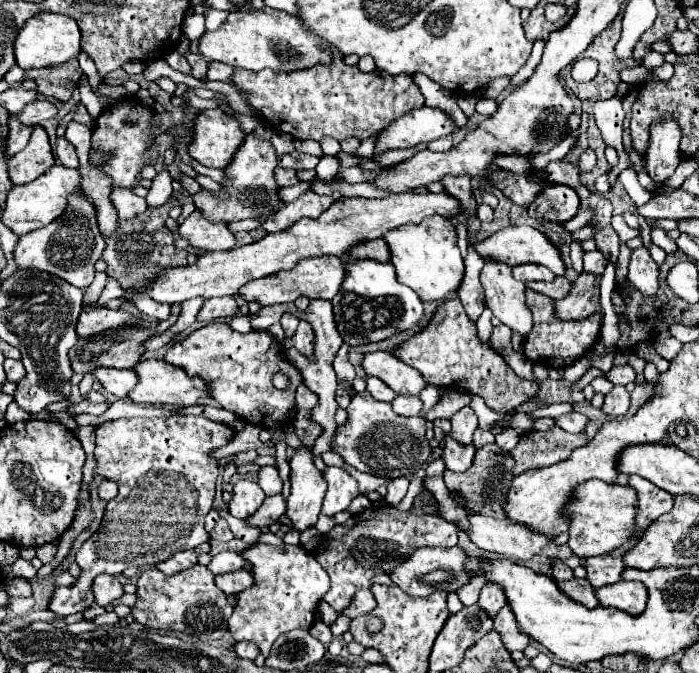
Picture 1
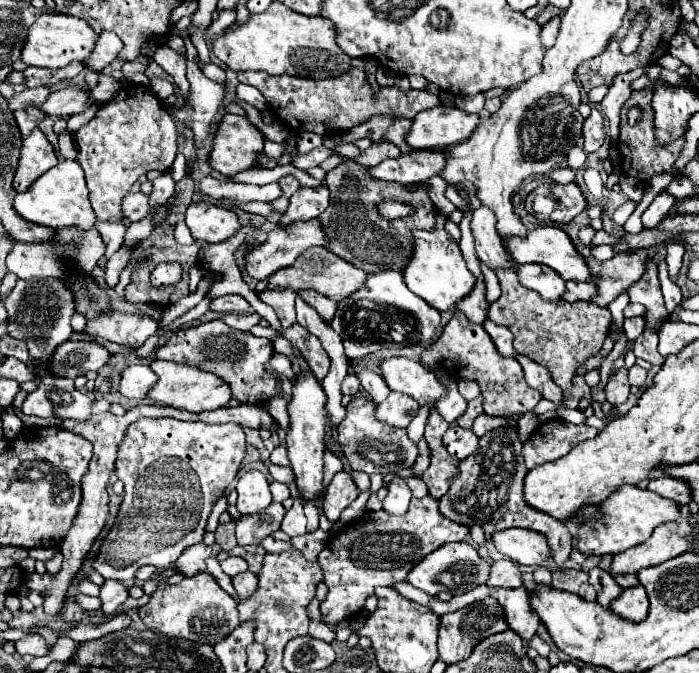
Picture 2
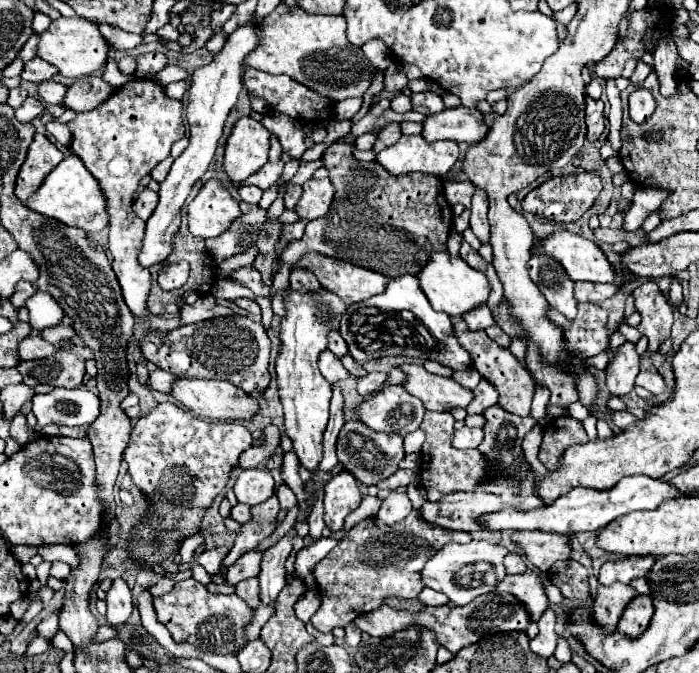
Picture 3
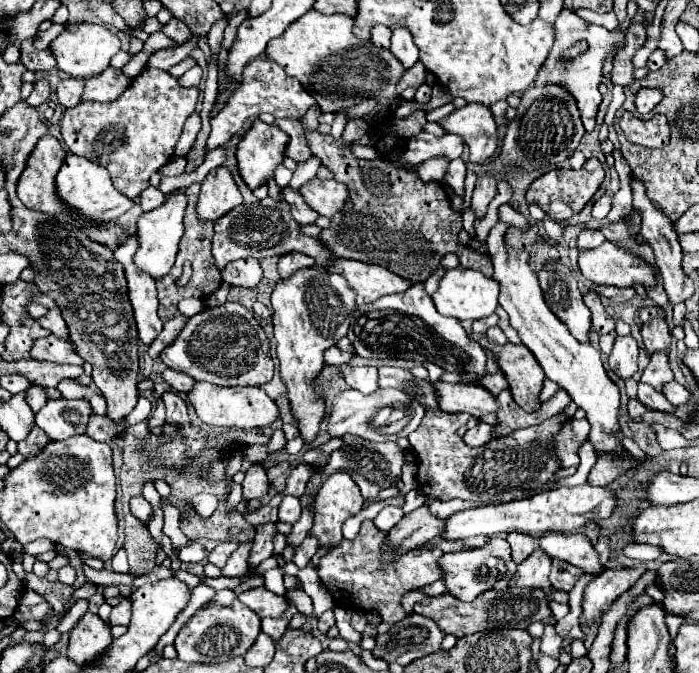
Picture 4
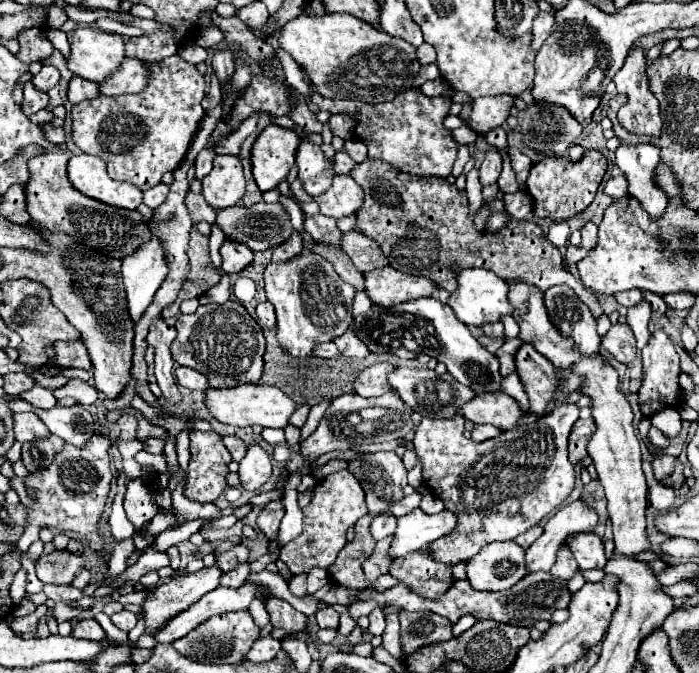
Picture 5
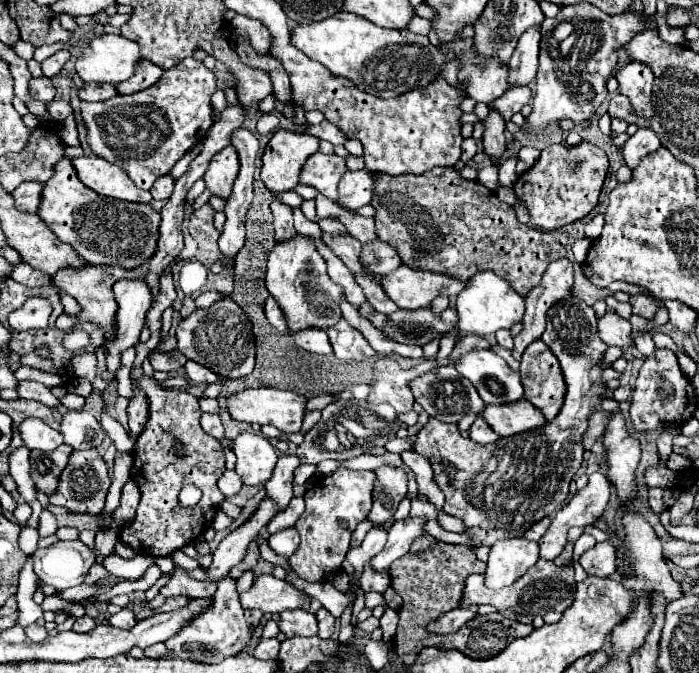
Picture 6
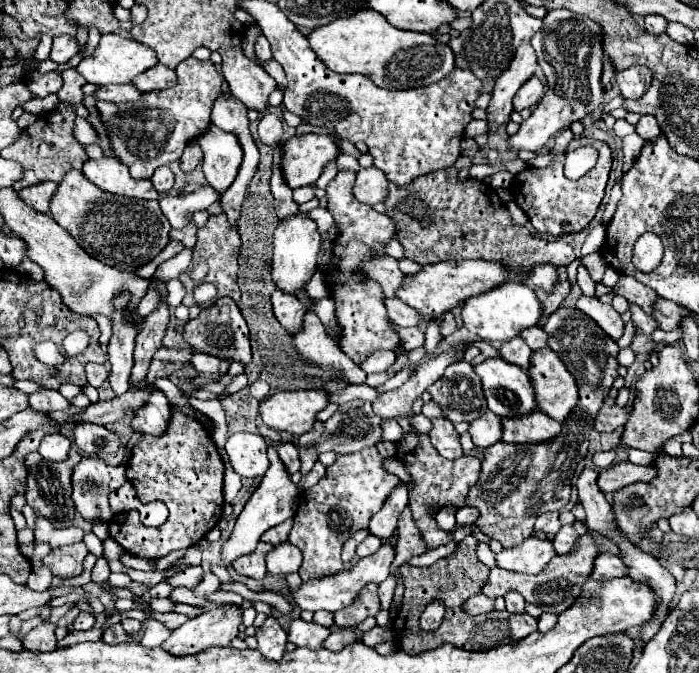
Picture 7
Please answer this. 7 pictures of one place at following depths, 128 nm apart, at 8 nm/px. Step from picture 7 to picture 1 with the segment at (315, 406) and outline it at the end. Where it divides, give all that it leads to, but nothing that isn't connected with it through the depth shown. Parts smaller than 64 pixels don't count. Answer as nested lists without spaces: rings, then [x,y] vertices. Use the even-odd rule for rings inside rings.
[[[140,360],[140,364],[134,366],[134,372],[138,376],[136,386],[128,392],[128,398],[136,404],[150,404],[150,406],[166,406],[166,408],[184,408],[198,404],[198,400],[206,398],[208,386],[200,378],[190,378],[182,368],[176,368],[164,360]]]

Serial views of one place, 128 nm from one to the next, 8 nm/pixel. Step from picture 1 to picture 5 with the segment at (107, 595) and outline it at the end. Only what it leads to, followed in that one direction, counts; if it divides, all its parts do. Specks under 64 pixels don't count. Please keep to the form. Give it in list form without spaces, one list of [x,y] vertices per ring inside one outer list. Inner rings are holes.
[[[120,478],[120,480],[118,480],[118,494],[116,494],[116,500],[114,500],[114,506],[112,506],[112,514],[110,514],[112,536],[114,536],[118,541],[128,540],[128,538],[132,538],[134,532],[136,532],[136,528],[130,524],[130,520],[126,518],[124,508],[122,508],[124,492],[126,492],[124,478]],[[120,610],[120,612],[116,612],[116,614],[112,616],[112,622],[114,622],[120,630],[130,632],[130,630],[136,626],[136,622],[138,622],[138,614],[134,614],[134,612],[130,612],[130,610]]]

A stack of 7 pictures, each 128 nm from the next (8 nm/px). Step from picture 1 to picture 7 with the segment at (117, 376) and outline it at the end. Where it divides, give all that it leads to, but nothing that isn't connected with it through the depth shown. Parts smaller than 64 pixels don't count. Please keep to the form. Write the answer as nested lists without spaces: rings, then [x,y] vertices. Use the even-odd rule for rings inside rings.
[[[194,352],[192,366],[200,374],[224,374],[230,364],[228,364],[228,360],[212,360],[212,356],[204,356],[204,354]]]

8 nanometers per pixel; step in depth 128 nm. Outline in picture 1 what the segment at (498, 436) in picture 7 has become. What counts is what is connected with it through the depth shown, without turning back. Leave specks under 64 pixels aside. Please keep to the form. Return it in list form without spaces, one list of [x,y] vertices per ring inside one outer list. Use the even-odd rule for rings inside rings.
[[[450,436],[444,438],[442,460],[446,464],[446,470],[450,470],[450,472],[466,472],[472,466],[474,454],[476,454],[474,446],[464,448],[462,444],[456,444],[456,440],[452,440]]]

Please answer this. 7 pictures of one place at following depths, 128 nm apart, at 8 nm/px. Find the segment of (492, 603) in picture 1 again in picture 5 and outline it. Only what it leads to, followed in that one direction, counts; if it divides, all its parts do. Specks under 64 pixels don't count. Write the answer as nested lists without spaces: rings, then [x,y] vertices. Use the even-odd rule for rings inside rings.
[[[532,526],[528,532],[524,532],[524,534],[516,536],[516,538],[514,538],[514,542],[516,542],[516,544],[520,544],[520,546],[526,550],[526,548],[528,548],[528,546],[530,546],[530,544],[540,536],[540,534],[542,534],[542,528],[540,528],[540,526]]]

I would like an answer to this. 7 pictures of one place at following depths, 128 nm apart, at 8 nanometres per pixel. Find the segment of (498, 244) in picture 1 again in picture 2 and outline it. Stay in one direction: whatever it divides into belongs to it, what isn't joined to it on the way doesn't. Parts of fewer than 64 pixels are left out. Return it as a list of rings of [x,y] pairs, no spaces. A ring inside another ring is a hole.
[[[540,226],[540,228],[528,230],[528,234],[524,238],[518,238],[518,236],[502,238],[502,244],[516,264],[544,264],[544,266],[550,266],[552,270],[556,270],[564,280],[574,280],[574,282],[592,282],[594,280],[590,276],[590,270],[588,270],[584,258],[578,254],[578,250],[574,248],[574,244],[566,236],[566,232],[562,232],[560,228]]]

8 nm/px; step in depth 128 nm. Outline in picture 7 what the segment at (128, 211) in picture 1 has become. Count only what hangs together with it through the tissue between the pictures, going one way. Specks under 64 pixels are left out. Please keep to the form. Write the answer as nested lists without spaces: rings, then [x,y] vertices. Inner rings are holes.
[[[164,166],[164,168],[158,168],[150,180],[152,180],[154,188],[160,194],[166,194],[172,188],[172,184],[174,184],[174,174],[172,174],[172,170],[168,166]]]

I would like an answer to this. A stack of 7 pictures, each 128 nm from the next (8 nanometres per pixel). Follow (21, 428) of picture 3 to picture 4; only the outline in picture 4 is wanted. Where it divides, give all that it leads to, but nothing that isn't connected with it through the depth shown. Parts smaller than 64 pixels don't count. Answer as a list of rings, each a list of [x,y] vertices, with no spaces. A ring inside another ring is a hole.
[[[34,426],[34,428],[30,430],[30,434],[26,436],[26,440],[18,442],[18,452],[20,452],[24,458],[28,458],[28,456],[36,456],[36,454],[42,452],[44,444],[48,444],[48,442],[50,442],[50,438],[42,432],[42,428]]]

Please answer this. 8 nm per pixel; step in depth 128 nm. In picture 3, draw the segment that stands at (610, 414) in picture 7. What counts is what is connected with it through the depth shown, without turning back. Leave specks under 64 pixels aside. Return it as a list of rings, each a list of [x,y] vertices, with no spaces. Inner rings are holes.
[[[572,416],[552,418],[550,422],[544,424],[544,440],[538,458],[552,472],[552,468],[558,466],[558,460],[568,446],[584,442],[588,442],[588,436],[576,418]]]

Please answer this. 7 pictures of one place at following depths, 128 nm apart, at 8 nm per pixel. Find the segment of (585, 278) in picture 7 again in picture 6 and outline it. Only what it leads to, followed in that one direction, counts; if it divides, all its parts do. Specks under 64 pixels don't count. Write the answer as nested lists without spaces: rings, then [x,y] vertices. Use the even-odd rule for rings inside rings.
[[[613,296],[605,298],[608,306],[614,308],[615,312],[624,319],[629,319],[632,313],[632,307],[627,302],[619,302]]]

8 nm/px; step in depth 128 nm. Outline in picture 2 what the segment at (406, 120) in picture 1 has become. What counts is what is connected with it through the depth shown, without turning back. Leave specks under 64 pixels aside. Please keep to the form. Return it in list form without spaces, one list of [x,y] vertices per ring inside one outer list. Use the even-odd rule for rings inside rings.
[[[434,106],[412,118],[412,126],[404,140],[412,148],[452,146],[466,140],[478,122],[476,114],[466,114],[450,106]]]

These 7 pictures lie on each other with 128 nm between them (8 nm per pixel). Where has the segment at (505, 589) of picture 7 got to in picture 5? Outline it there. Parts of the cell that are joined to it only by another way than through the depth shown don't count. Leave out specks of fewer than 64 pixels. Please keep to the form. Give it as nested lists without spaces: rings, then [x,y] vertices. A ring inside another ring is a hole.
[[[534,572],[534,574],[524,576],[518,584],[514,584],[512,588],[502,590],[502,592],[478,592],[478,590],[470,588],[468,580],[458,580],[458,582],[454,582],[448,588],[446,594],[438,596],[436,600],[430,600],[430,598],[414,594],[404,584],[398,584],[398,586],[394,586],[388,592],[382,592],[382,594],[378,594],[378,592],[356,592],[356,590],[340,588],[338,584],[326,584],[324,588],[320,588],[312,596],[298,598],[298,596],[292,594],[290,604],[296,610],[304,612],[306,616],[312,616],[316,612],[316,606],[318,606],[320,600],[324,600],[326,604],[348,606],[354,600],[366,601],[374,599],[378,600],[378,602],[392,602],[394,606],[402,606],[404,610],[428,610],[428,612],[434,612],[434,614],[440,614],[440,616],[448,618],[452,624],[456,624],[462,616],[470,614],[476,620],[496,620],[496,622],[504,622],[504,624],[512,624],[512,626],[530,626],[530,624],[534,624],[538,620],[546,620],[548,624],[552,624],[552,612],[558,610],[558,608],[568,608],[570,598],[572,598],[572,594],[568,592],[566,582],[556,580],[548,572]]]

